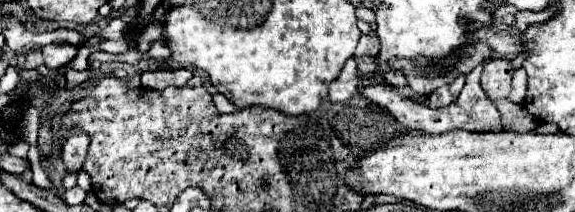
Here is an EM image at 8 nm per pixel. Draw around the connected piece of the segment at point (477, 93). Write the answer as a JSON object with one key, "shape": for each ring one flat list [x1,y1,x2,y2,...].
{"shape":[[484,64,476,66,468,76,466,76,466,84,460,92,460,96,446,108,440,108,440,110,432,110,428,108,426,104,418,104,414,102,412,98,400,94,396,88,384,84,382,78,376,78,370,86,366,86,362,92,366,98,370,98,372,102,380,104,382,108,390,110,392,116,402,124,406,126,408,130,414,130,414,132,422,132,422,134,444,134,448,130,454,130,454,128,462,128,462,130,470,130,470,132,482,132,482,130,502,130,502,124,500,124,500,112,496,110,494,102,488,100,488,96,484,94,482,86,480,86,480,74,482,74,482,68]]}

